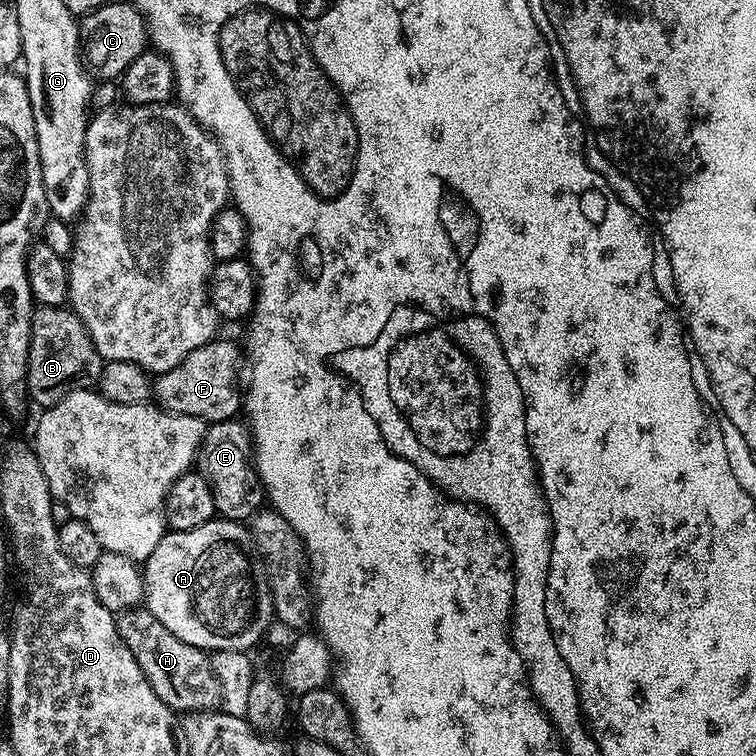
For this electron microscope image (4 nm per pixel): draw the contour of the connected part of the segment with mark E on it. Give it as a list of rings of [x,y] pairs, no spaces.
[[[243,419],[215,421],[205,431],[198,453],[198,470],[214,494],[214,506],[225,520],[248,522],[266,504],[264,484],[254,463],[251,431]]]

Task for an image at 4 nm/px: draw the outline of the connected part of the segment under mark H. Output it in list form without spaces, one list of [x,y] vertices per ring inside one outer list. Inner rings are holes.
[[[137,606],[119,613],[116,616],[116,629],[130,654],[134,654],[142,674],[146,674],[154,694],[158,694],[158,698],[162,698],[169,708],[177,713],[195,714],[215,709],[221,703],[219,682],[211,669],[209,653],[182,642],[182,638],[174,638],[174,634],[170,634],[170,630],[166,630],[166,626],[162,626],[162,622],[158,622],[147,607]]]

